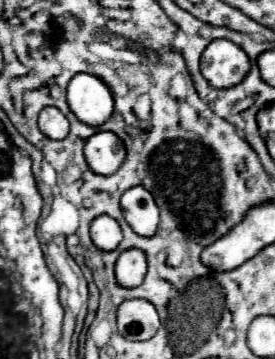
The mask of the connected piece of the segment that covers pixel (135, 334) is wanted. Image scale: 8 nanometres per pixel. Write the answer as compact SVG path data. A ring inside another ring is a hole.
M128 300L118 308L118 332L126 340L148 340L160 328L156 308L148 300Z

